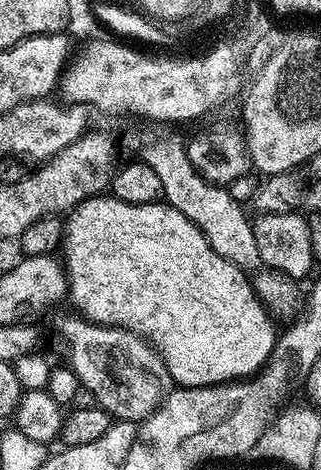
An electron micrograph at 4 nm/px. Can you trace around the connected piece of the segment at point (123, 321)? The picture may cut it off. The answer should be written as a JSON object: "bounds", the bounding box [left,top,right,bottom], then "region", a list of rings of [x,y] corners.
{"bounds":[63,196,275,387],"region":[[[98,196],[81,202],[68,215],[63,226],[63,265],[67,275],[67,298],[77,305],[77,310],[86,323],[130,330],[140,338],[145,339],[158,356],[165,361],[174,383],[178,387],[187,386],[220,386],[234,380],[245,380],[257,373],[269,361],[269,353],[273,351],[275,333],[273,334],[274,319],[267,313],[266,308],[257,298],[252,281],[247,277],[246,271],[240,270],[231,260],[219,256],[215,248],[203,236],[203,232],[183,212],[177,211],[164,201],[151,204],[131,204],[112,196]]]}

